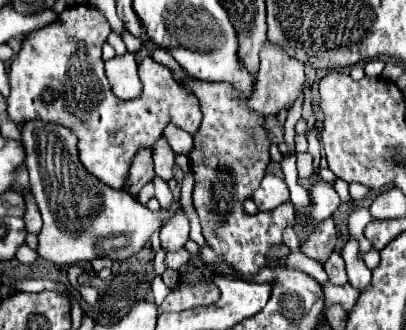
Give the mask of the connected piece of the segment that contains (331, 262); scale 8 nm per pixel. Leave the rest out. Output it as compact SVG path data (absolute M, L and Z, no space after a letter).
M335 250L335 252L327 258L327 262L324 264L324 268L327 270L329 282L331 282L331 284L335 284L335 286L343 286L343 284L347 284L345 264L343 264L343 260L341 260L341 258L343 258L343 256Z

